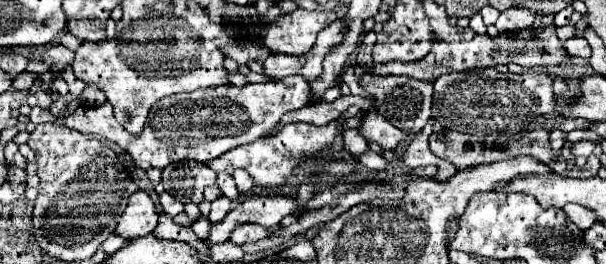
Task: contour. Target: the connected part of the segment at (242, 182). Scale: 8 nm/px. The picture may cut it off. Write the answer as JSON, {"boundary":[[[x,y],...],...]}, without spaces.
{"boundary":[[[234,171],[232,177],[234,177],[236,187],[238,187],[240,193],[250,193],[250,191],[254,191],[254,181],[252,181],[252,177],[250,177],[246,171]]]}

